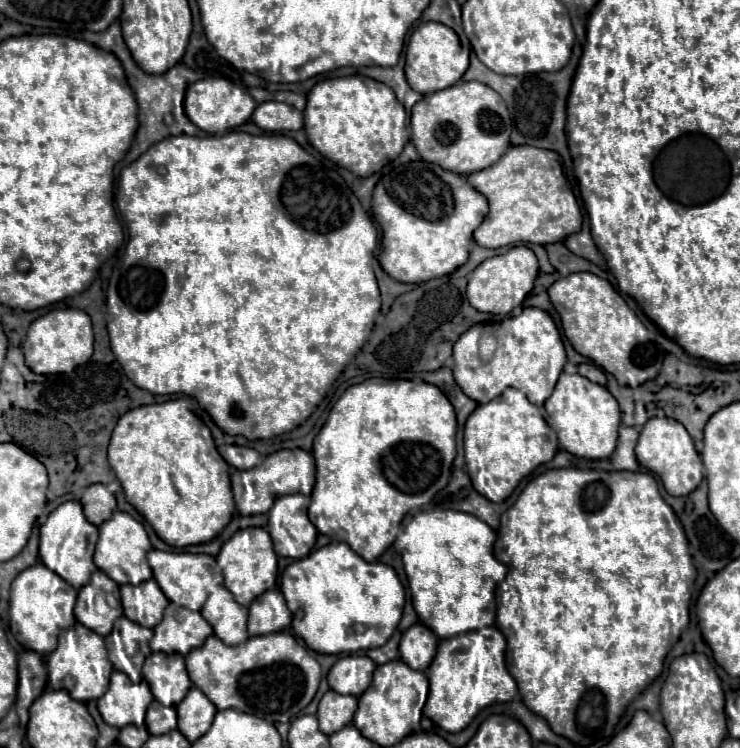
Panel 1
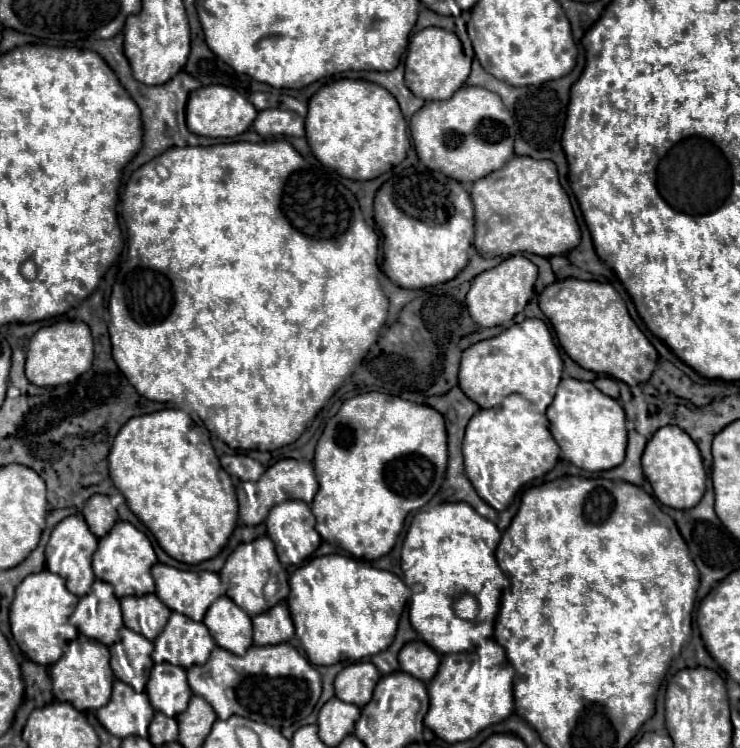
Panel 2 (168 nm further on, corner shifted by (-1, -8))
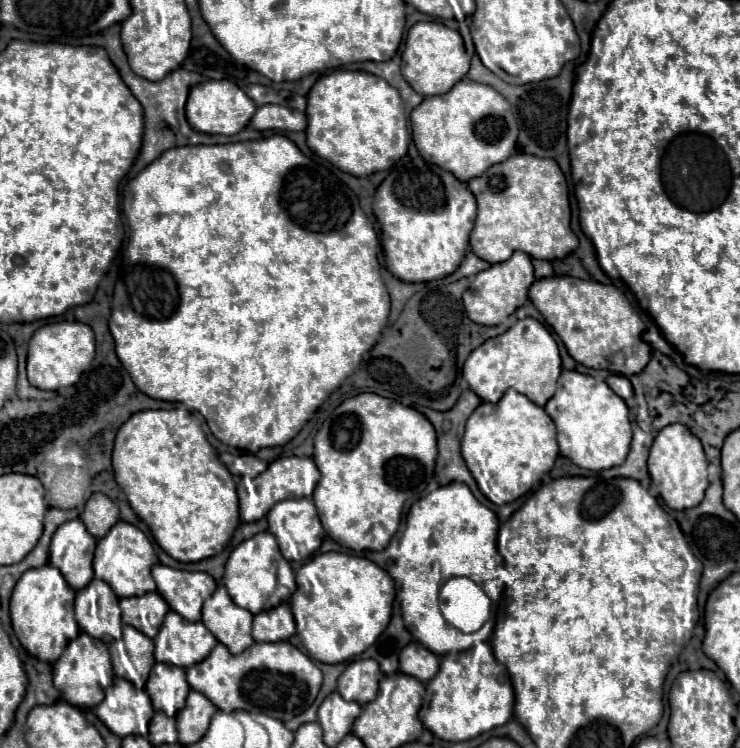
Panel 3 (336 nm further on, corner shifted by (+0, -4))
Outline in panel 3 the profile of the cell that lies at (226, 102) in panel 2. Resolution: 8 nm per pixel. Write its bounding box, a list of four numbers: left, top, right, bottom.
[187,80,257,136]

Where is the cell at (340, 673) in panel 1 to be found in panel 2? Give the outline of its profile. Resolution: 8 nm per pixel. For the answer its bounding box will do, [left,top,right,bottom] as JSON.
[334,662,380,708]

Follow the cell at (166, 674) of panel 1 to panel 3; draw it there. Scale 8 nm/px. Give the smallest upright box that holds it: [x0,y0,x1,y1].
[145,662,191,716]

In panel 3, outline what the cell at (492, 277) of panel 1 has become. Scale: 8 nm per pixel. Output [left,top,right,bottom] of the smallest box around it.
[463,252,535,326]

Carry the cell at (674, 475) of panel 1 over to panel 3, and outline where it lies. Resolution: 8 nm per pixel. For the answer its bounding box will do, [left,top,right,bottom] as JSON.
[649,424,709,510]

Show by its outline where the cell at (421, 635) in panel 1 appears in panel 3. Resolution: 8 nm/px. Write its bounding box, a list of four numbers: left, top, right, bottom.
[399,642,439,682]

